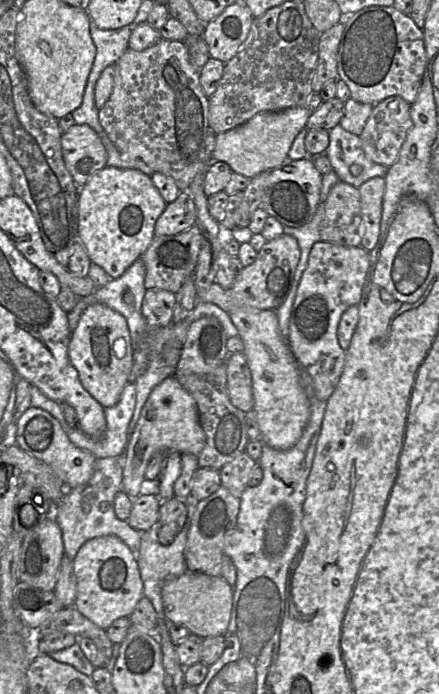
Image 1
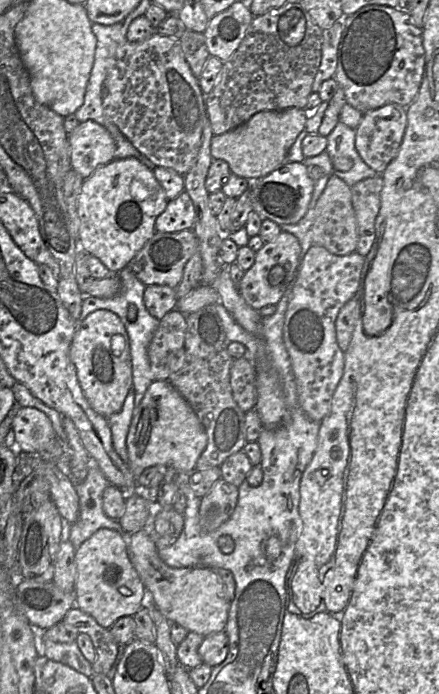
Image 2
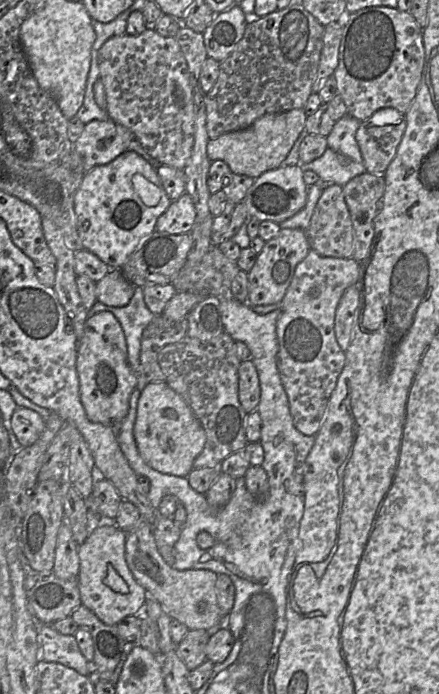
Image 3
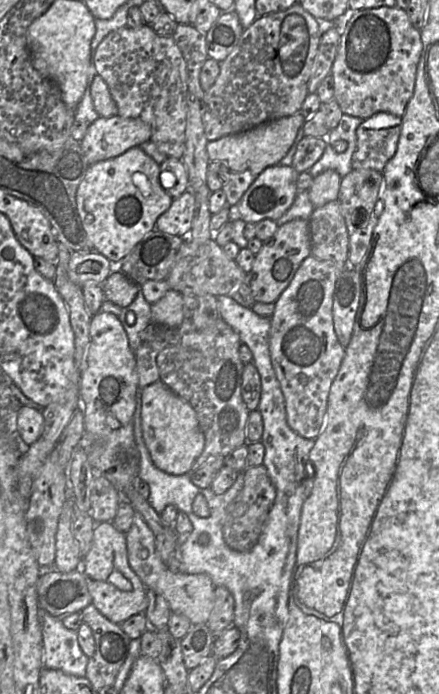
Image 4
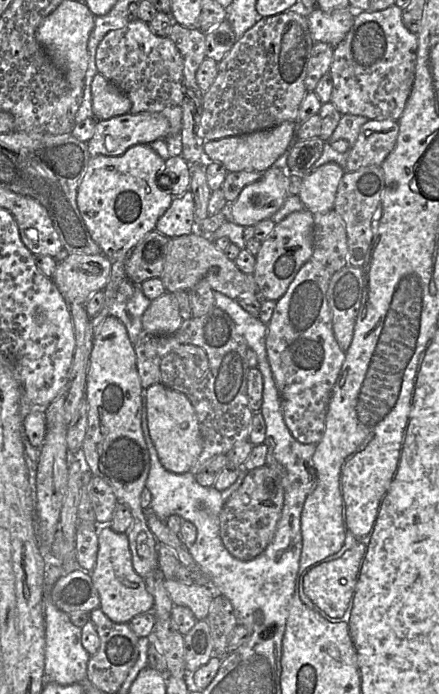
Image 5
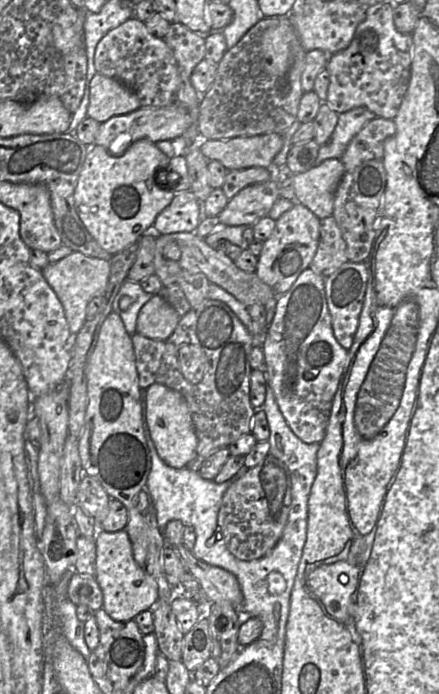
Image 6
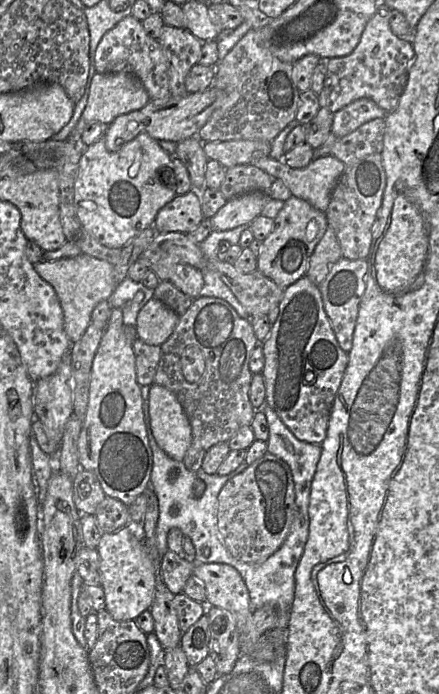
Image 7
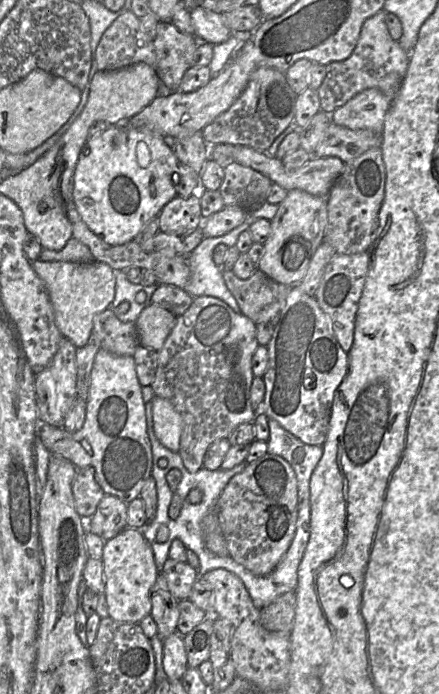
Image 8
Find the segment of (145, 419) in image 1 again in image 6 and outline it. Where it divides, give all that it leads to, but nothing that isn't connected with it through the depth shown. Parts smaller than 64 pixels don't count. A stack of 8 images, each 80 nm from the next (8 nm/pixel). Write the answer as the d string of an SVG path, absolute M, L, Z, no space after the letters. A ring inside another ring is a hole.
M154 383L147 388L146 417L152 441L161 460L172 468L186 467L195 456L198 438L185 398L176 390Z

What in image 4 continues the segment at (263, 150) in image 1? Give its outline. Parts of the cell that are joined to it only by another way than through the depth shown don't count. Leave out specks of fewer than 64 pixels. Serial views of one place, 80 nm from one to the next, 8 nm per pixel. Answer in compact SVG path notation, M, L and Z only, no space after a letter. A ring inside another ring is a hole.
M297 112L290 116L262 123L241 133L208 141L206 145L208 157L210 161L224 163L231 172L250 171L253 175L259 175L267 167L279 164L291 148L305 120L306 118Z

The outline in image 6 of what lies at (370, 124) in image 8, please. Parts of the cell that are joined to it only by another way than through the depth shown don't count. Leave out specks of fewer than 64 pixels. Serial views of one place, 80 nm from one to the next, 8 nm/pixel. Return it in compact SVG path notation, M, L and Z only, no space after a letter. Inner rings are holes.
M356 107L338 115L337 125L330 140L320 146L315 165L336 158L341 159L350 141L361 131L366 123L377 116L365 107Z

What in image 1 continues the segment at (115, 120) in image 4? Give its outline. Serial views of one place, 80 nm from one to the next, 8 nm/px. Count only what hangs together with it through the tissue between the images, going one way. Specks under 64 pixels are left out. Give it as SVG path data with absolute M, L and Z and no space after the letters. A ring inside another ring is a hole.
M74 124L61 135L62 156L77 186L83 186L107 163L107 152L97 133L87 124Z

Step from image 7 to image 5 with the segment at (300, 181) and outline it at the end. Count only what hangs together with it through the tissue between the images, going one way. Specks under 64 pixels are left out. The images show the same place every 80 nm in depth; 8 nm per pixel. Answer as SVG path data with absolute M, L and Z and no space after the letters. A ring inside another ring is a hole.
M328 162L303 176L298 194L312 214L334 209L337 189L345 170L335 162Z

